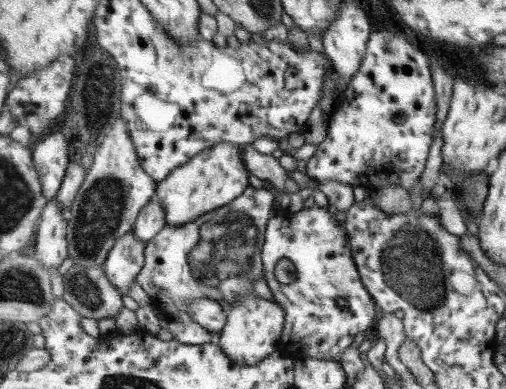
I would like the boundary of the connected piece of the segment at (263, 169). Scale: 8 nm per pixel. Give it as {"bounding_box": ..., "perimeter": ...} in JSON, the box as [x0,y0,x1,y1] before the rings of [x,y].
{"bounding_box":[244,144,300,193],"perimeter":[[[246,144],[246,149],[244,160],[247,161],[247,168],[252,175],[271,182],[276,189],[285,189],[290,193],[300,191],[296,181],[292,177],[288,178],[288,170],[280,163],[279,159],[272,155],[258,153],[252,144]]]}

